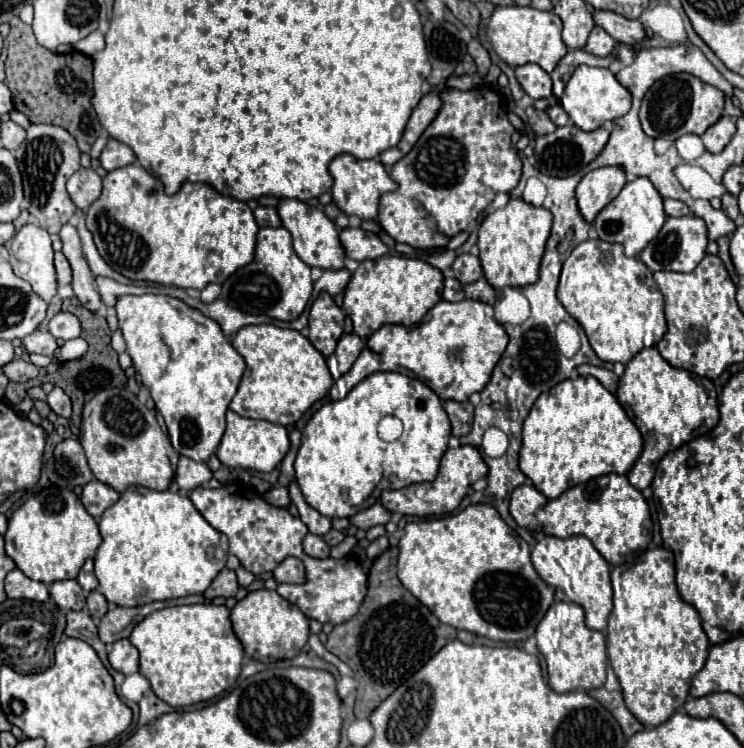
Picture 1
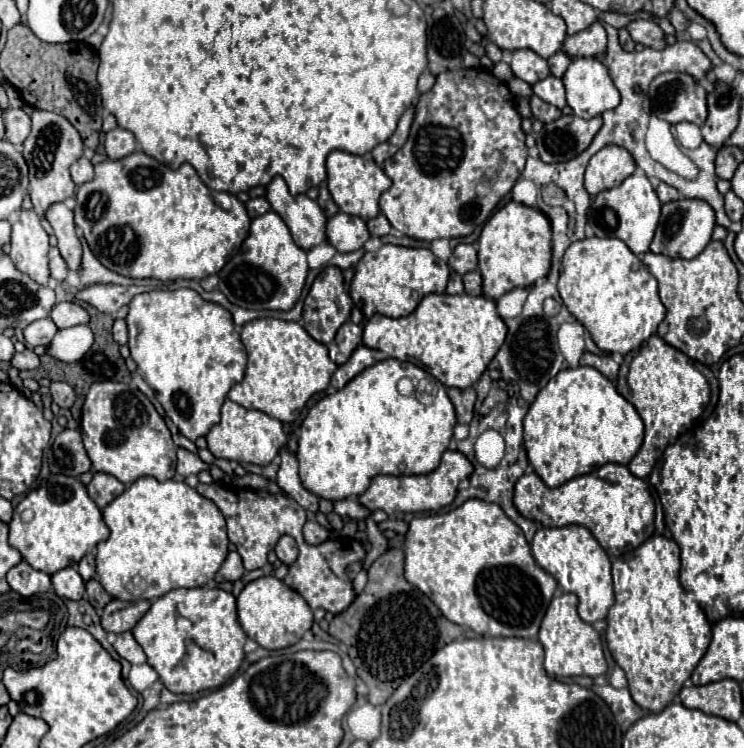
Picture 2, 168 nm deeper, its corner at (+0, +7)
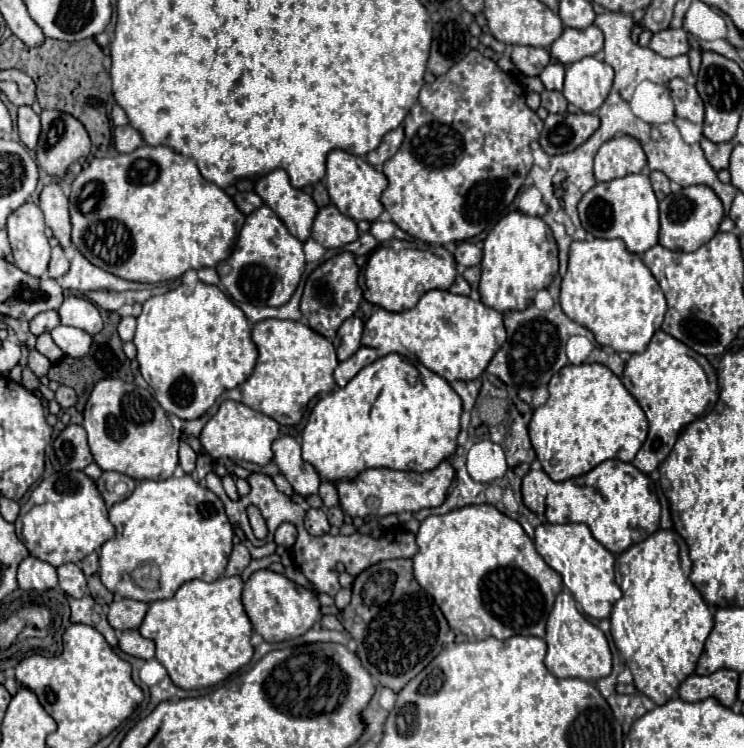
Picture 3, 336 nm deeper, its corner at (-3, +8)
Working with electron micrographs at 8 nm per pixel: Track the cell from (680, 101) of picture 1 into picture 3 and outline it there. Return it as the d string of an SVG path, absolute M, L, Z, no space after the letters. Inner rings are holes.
M672 79L668 89L670 89L670 95L672 95L674 107L676 107L676 117L702 125L704 103L702 103L700 95L696 93L696 87L688 85L684 79Z

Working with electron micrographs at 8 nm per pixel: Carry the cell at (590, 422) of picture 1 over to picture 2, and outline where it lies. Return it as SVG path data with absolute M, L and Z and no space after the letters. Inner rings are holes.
M591 366L567 368L551 378L529 406L523 428L529 464L549 488L557 488L573 476L589 474L609 462L629 464L643 442L643 420L633 404Z

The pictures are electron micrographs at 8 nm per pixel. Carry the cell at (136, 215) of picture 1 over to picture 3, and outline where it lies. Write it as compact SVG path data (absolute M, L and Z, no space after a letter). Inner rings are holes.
M142 145L132 153L126 155L114 155L114 157L100 157L100 159L92 159L88 167L84 167L76 179L72 181L72 193L70 193L70 223L72 223L72 243L74 247L96 267L122 277L126 281L136 281L136 283L158 283L158 281L170 281L170 279L178 279L182 277L188 269L200 269L200 267L216 267L220 261L230 257L232 245L236 235L240 233L242 225L244 225L244 215L238 211L238 207L234 205L234 201L214 183L206 181L198 167L196 161L192 157L184 157L180 153L176 153L170 147L152 147L152 145Z

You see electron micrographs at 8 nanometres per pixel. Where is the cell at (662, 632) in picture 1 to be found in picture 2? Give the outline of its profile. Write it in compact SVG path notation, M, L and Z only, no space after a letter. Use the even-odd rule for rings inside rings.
M651 536L637 550L613 562L615 604L607 616L607 646L625 670L633 700L647 712L661 712L683 688L707 652L711 624L679 584L679 546L665 536Z

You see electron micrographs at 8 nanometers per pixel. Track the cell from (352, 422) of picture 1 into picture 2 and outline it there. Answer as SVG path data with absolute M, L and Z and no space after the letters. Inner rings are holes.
M395 358L377 362L365 368L361 374L357 374L357 378L349 382L349 386L321 398L303 420L297 450L299 476L303 488L313 492L317 498L335 502L351 496L361 496L377 474L429 474L439 466L441 454L451 442L455 424L457 420L453 404L445 392L445 386L437 379L411 362L401 362ZM424 378L429 378L429 397L416 394L416 387Z

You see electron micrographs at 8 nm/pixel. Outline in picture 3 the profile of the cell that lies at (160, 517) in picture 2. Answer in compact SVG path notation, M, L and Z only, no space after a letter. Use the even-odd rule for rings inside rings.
M184 475L182 479L170 477L164 481L140 481L130 497L110 507L110 521L116 527L116 537L104 543L100 549L98 575L108 591L128 599L152 603L158 599L170 599L176 589L190 579L216 581L222 577L222 571L226 569L228 557L232 553L234 533L230 521L226 519L222 501L190 475ZM144 561L154 561L160 569L160 587L156 591L144 591L132 583L130 573Z

